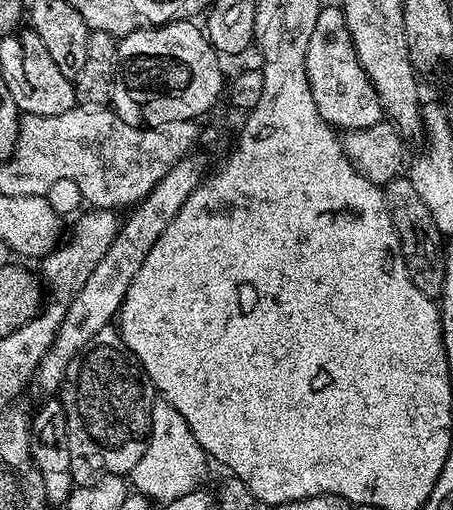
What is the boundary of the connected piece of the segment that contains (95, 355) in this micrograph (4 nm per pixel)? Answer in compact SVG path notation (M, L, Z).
M116 326L103 328L70 361L59 398L65 407L74 484L94 483L102 475L128 476L149 442L155 388Z

